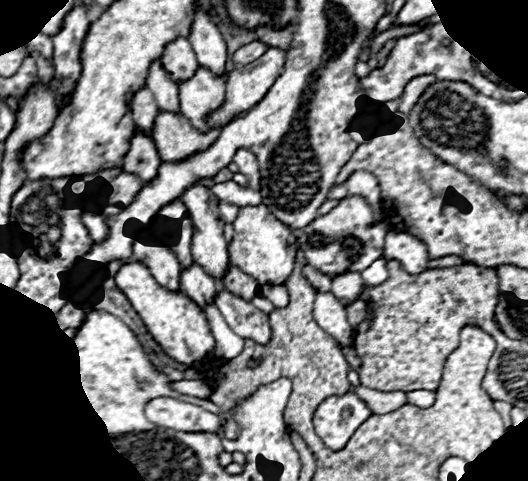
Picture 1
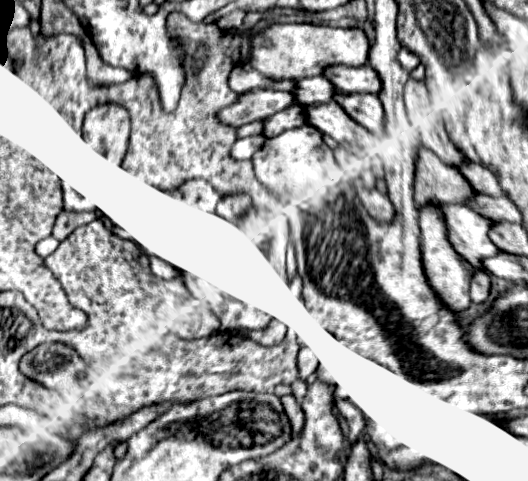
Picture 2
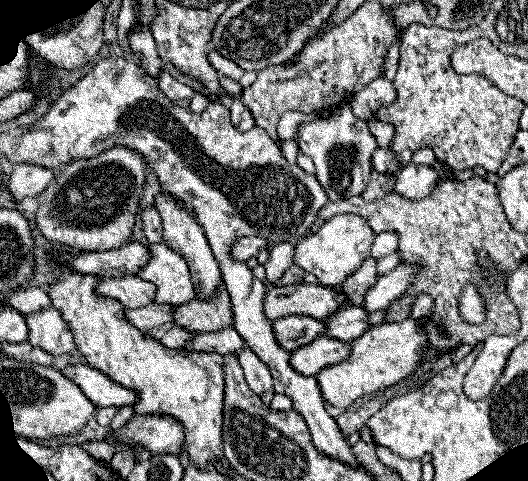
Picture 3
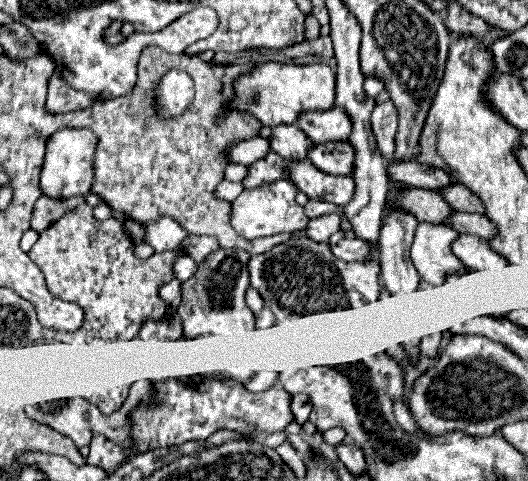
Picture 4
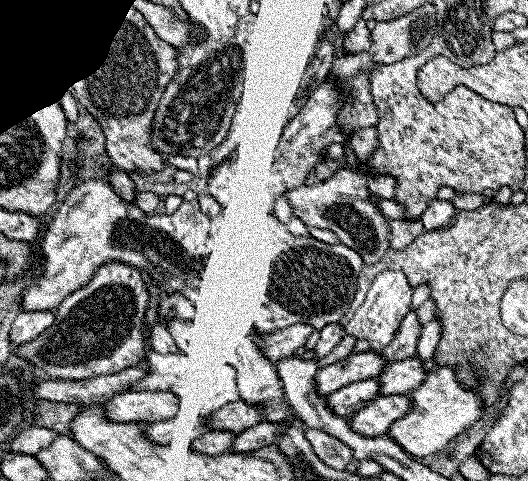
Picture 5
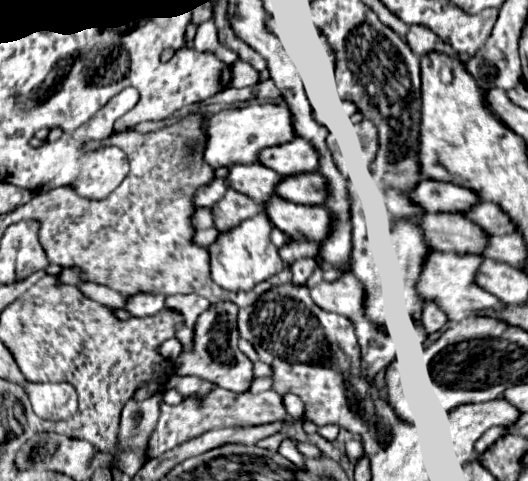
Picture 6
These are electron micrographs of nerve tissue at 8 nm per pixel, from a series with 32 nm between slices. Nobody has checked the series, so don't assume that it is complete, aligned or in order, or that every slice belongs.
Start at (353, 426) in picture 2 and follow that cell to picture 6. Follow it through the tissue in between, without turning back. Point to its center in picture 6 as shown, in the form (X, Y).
(354, 449)

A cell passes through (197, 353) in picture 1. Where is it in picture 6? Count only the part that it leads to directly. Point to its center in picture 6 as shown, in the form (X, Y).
(237, 134)

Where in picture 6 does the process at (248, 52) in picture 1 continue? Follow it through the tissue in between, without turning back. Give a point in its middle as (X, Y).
(433, 318)

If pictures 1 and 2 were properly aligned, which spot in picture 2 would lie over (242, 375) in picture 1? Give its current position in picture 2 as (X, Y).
(208, 70)

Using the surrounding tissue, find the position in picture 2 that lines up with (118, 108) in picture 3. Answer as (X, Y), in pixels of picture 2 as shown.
(451, 383)

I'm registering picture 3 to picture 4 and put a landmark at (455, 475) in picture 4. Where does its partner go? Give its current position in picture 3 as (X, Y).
(77, 113)

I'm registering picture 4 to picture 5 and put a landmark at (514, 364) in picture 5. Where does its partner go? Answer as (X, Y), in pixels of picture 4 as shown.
(216, 65)

